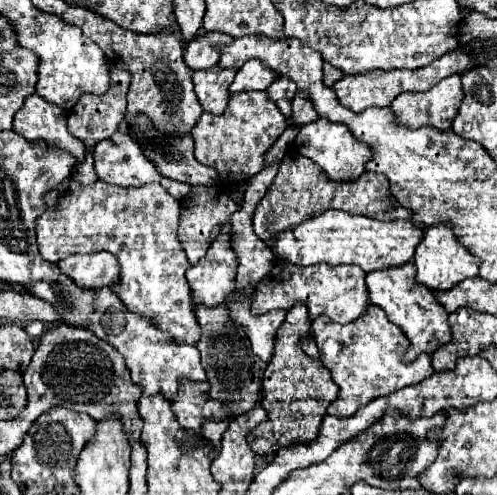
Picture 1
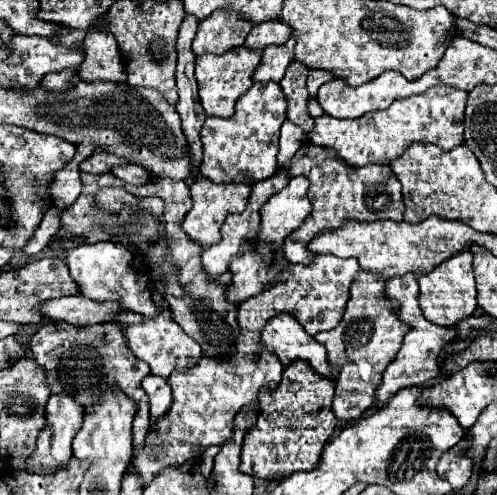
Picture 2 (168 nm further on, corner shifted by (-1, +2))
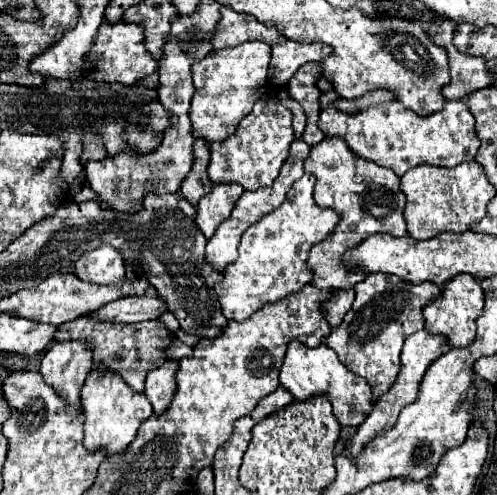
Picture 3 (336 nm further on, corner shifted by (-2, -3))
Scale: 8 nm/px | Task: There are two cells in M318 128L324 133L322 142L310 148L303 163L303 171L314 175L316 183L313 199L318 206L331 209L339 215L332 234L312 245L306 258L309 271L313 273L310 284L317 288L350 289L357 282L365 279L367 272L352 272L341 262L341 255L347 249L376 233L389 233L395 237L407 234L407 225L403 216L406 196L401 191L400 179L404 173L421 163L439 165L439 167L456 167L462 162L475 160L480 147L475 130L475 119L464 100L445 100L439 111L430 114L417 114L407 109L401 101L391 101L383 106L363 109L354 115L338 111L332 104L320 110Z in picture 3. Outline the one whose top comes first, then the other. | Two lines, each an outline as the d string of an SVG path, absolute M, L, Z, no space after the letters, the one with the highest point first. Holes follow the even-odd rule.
M445 100L439 111L430 114L417 114L407 109L401 101L391 101L383 106L373 106L363 109L354 115L347 115L338 111L332 104L320 110L318 128L325 138L340 138L353 155L357 155L380 167L392 170L395 175L402 178L404 173L421 163L439 165L439 167L456 167L462 162L475 160L480 147L475 130L475 119L464 100Z
M324 138L322 142L312 146L303 163L303 171L314 175L316 179L314 202L339 215L332 234L313 244L306 258L309 271L313 273L310 284L317 288L335 290L353 288L357 282L365 279L367 272L347 270L341 262L341 255L369 235L389 233L395 237L403 237L407 234L403 216L406 196L401 191L401 177L392 170L353 155L340 138Z

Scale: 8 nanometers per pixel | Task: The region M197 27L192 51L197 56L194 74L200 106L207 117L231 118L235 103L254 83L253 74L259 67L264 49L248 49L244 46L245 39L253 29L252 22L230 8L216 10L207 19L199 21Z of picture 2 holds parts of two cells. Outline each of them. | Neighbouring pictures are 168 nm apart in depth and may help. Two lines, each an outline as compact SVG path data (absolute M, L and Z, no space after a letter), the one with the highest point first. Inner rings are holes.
M230 8L216 10L207 19L199 21L197 27L192 42L192 51L196 56L225 54L242 46L253 29L252 22Z
M244 45L227 51L225 54L202 54L195 60L195 77L198 84L200 106L207 117L231 118L235 103L247 93L254 83L253 74L263 56L264 49L248 49Z

